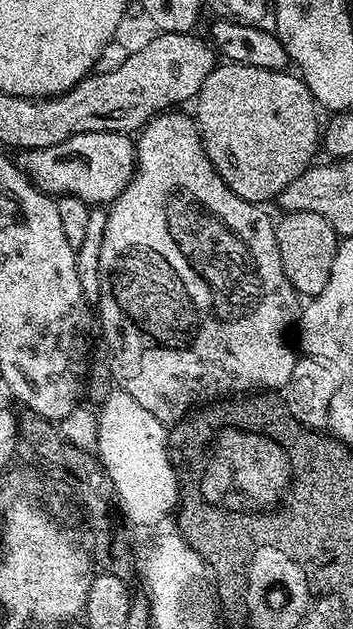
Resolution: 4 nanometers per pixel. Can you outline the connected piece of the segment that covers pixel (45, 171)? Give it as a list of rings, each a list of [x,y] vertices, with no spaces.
[[[84,132],[80,136],[72,136],[72,140],[64,140],[64,144],[52,144],[43,150],[27,150],[21,157],[22,169],[44,193],[51,196],[71,194],[88,204],[109,204],[120,196],[120,192],[124,192],[124,188],[128,188],[132,180],[136,142],[131,135],[120,132]]]

